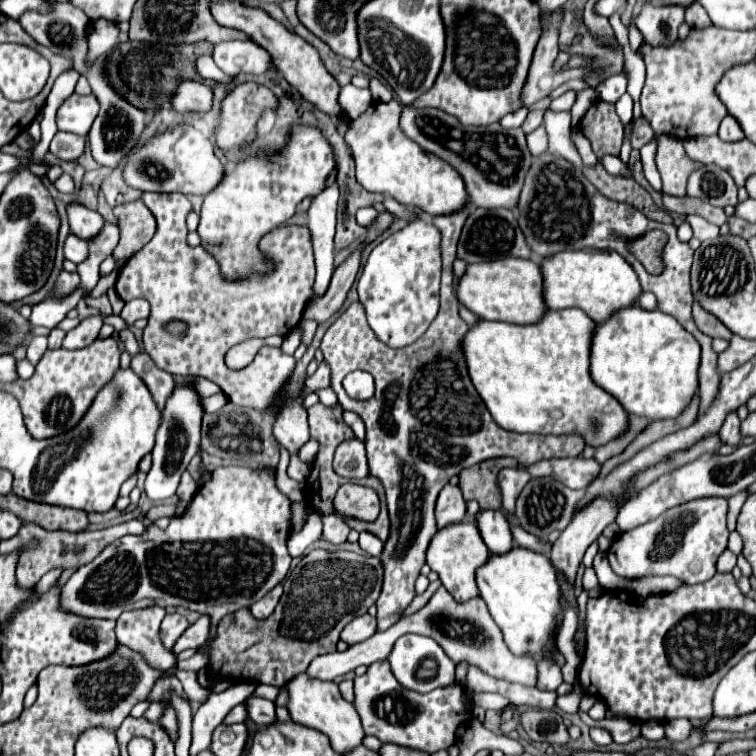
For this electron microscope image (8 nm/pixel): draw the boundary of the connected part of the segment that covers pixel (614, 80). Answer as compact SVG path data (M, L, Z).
M622 70L620 74L614 74L604 82L600 82L596 86L596 94L606 102L616 102L626 92L626 86L628 86L628 74Z

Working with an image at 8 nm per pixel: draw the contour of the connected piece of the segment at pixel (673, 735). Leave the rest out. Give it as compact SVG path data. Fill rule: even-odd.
M678 718L672 722L666 722L666 738L672 742L684 742L694 732L694 726L688 718Z

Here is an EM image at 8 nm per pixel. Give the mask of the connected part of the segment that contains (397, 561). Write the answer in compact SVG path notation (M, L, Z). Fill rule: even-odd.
M464 208L464 212L436 216L432 220L442 234L440 312L420 340L402 350L388 348L374 336L366 322L364 306L356 302L328 328L320 346L324 362L330 368L330 388L336 392L340 406L356 412L366 424L370 474L378 476L386 488L392 532L380 556L384 564L384 588L376 602L378 632L396 624L404 608L416 596L414 582L420 576L420 568L426 564L428 544L438 530L434 504L438 492L454 474L498 456L512 456L520 464L532 464L542 458L576 458L584 450L584 440L580 440L580 436L518 434L500 428L470 380L462 350L462 340L470 326L458 314L458 300L452 288L456 244L468 212L470 208ZM352 370L366 370L374 376L376 394L370 400L354 400L344 392L342 380Z

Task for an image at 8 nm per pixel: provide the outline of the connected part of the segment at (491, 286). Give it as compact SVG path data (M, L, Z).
M522 258L470 264L458 284L458 300L482 320L498 320L510 324L536 324L544 318L544 312L548 312L540 264Z

